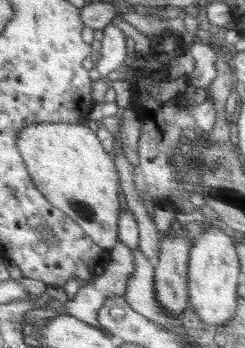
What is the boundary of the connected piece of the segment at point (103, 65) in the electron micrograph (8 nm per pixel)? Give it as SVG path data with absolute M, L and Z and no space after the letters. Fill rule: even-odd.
M108 24L102 29L104 38L98 42L98 58L93 62L93 68L99 77L105 77L110 71L122 68L127 55L126 37L116 25Z

